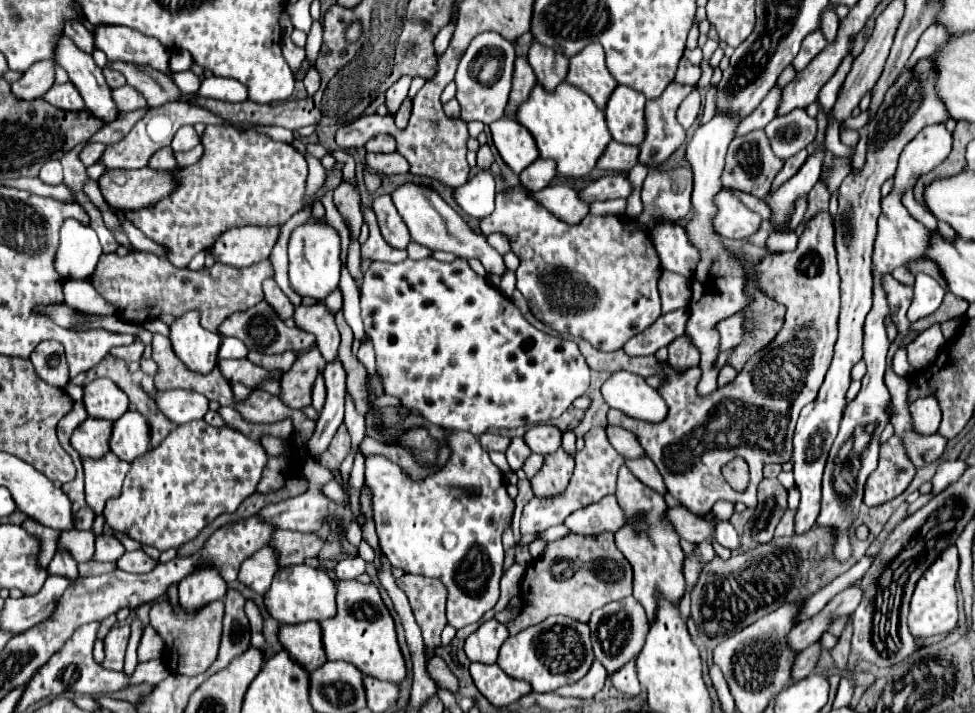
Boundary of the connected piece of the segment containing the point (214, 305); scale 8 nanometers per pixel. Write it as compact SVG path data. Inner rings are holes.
M132 250L124 258L116 254L102 254L92 274L94 288L116 306L116 312L130 324L144 324L160 314L182 316L184 312L198 310L202 326L210 332L218 332L218 326L234 312L242 312L256 306L262 300L262 282L272 278L274 270L270 260L262 260L248 268L232 268L214 264L192 272L188 268L176 268L166 258L152 252Z

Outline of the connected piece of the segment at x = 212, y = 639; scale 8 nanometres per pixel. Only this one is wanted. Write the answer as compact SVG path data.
M216 600L210 606L204 606L194 616L188 616L184 610L178 614L172 612L170 602L154 602L150 610L150 624L158 630L158 634L164 638L166 648L162 660L168 664L168 668L176 674L184 676L196 676L204 672L218 654L218 644L222 636L222 616L224 616L224 602Z

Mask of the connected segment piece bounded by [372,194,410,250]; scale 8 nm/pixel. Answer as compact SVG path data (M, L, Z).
M386 194L380 196L380 198L376 198L372 210L374 210L376 218L378 218L378 224L380 224L384 240L392 248L404 250L410 244L410 232L406 230L406 224L402 220L402 216L398 214L392 198L386 196Z

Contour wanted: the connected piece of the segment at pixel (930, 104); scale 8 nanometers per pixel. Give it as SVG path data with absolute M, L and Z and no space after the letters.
M922 58L914 70L904 70L900 74L900 78L888 88L884 102L878 108L878 116L874 116L866 128L866 136L868 136L868 150L866 150L866 164L864 168L854 174L854 176L846 176L840 190L838 190L838 214L834 218L834 242L836 242L836 252L838 252L838 274L840 274L840 294L842 294L842 304L840 304L840 318L838 318L838 342L834 348L834 358L832 364L828 368L828 374L824 378L824 384L820 386L818 398L804 406L798 418L798 426L796 426L796 434L794 434L794 478L796 478L796 486L800 488L802 500L800 506L796 510L794 516L794 534L806 534L814 524L816 518L820 514L820 482L822 482L822 472L824 472L824 464L828 458L828 452L832 448L832 442L838 434L838 426L842 420L842 414L848 406L846 402L846 390L850 388L852 382L852 366L856 362L862 360L862 326L864 326L864 318L872 308L872 250L874 250L874 238L876 238L876 222L878 216L882 212L880 208L880 188L882 184L894 176L896 166L898 166L898 158L904 150L904 146L928 124L936 124L936 122L946 122L950 120L944 104L938 100L936 92L934 92L934 66L930 64L928 58Z

